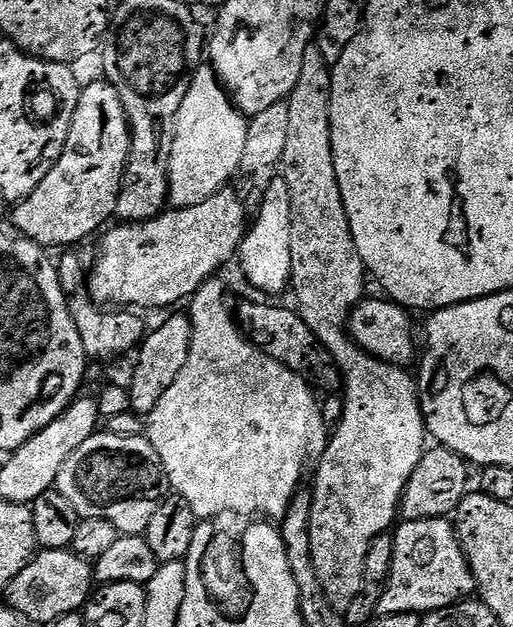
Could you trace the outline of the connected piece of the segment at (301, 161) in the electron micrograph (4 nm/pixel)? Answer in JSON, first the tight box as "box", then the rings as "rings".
{"box":[283,46,427,610],"rings":[[[310,46],[305,51],[303,70],[299,70],[299,82],[287,101],[291,122],[287,150],[283,150],[283,175],[291,194],[291,292],[297,295],[295,308],[319,343],[332,354],[333,363],[337,365],[343,380],[345,376],[345,384],[349,387],[345,392],[345,417],[332,433],[325,453],[316,465],[317,481],[311,485],[311,556],[315,562],[315,572],[319,574],[319,582],[323,582],[323,590],[329,601],[345,610],[363,586],[363,570],[367,566],[371,542],[398,523],[401,496],[405,493],[411,474],[415,474],[415,466],[419,466],[427,451],[427,416],[425,412],[421,413],[421,400],[413,389],[412,378],[405,373],[408,371],[390,361],[376,360],[370,356],[356,344],[346,328],[349,313],[366,295],[367,269],[355,246],[355,238],[351,238],[347,210],[335,178],[329,117],[332,81],[330,65],[325,65],[317,46]]]}

